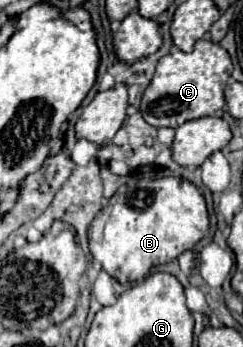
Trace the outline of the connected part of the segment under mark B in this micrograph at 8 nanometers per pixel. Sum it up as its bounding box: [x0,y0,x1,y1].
[88,179,208,285]

